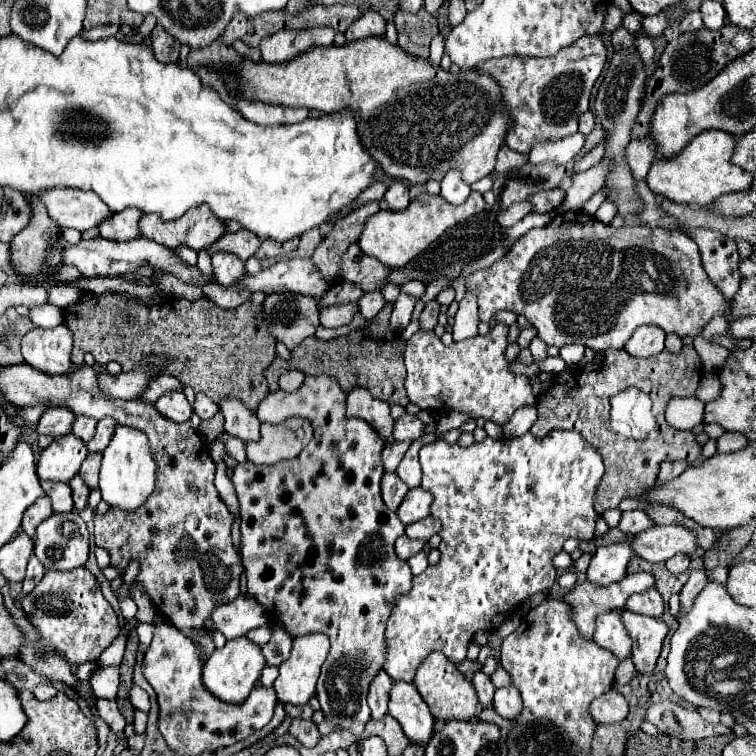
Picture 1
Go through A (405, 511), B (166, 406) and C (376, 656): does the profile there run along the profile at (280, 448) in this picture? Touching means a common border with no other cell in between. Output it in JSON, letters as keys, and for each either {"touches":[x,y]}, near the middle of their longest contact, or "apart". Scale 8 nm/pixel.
{"A":"apart","B":"apart","C":{"touches":[290,459]}}

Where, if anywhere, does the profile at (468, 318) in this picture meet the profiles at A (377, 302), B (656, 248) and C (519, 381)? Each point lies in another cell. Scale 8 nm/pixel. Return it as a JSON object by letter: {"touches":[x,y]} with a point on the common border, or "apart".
{"A":"apart","B":{"touches":[477,302]},"C":{"touches":[465,338]}}

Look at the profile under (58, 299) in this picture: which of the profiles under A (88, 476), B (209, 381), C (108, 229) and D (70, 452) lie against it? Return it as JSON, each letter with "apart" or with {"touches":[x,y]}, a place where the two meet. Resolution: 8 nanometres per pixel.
{"A":"apart","B":{"touches":[75,302]},"C":"apart","D":"apart"}

